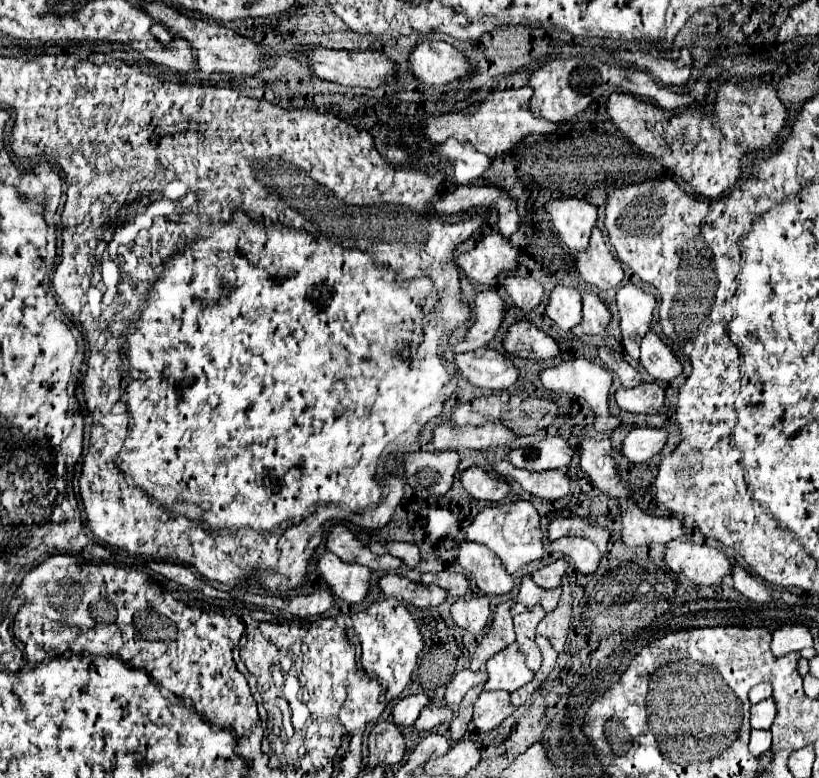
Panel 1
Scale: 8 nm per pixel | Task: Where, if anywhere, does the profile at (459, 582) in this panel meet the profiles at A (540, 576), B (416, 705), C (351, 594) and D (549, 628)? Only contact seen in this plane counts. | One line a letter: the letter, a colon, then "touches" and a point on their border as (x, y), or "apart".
A: apart
B: apart
C: apart
D: apart

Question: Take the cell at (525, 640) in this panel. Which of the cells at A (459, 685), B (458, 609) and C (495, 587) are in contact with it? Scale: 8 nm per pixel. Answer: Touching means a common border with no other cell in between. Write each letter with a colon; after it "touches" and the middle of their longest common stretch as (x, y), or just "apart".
A: apart
B: apart
C: apart

